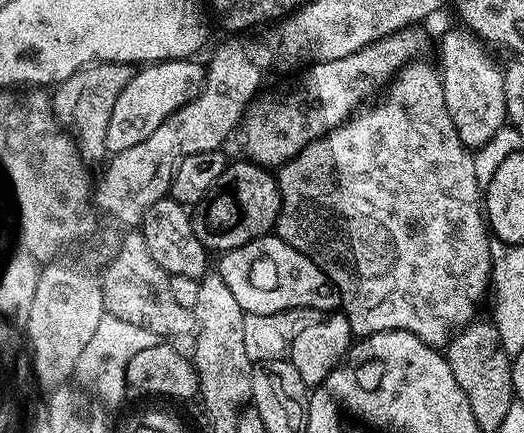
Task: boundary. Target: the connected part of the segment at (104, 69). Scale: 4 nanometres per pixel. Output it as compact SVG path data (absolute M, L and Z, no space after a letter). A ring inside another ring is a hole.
M96 62L90 63L82 71L77 71L67 81L56 84L51 95L53 111L61 126L77 142L77 148L81 150L81 158L86 164L94 165L93 163L97 162L100 164L106 158L105 142L107 125L111 125L111 109L115 109L115 101L119 101L119 93L127 89L127 81L131 81L133 72L134 68L127 63Z

